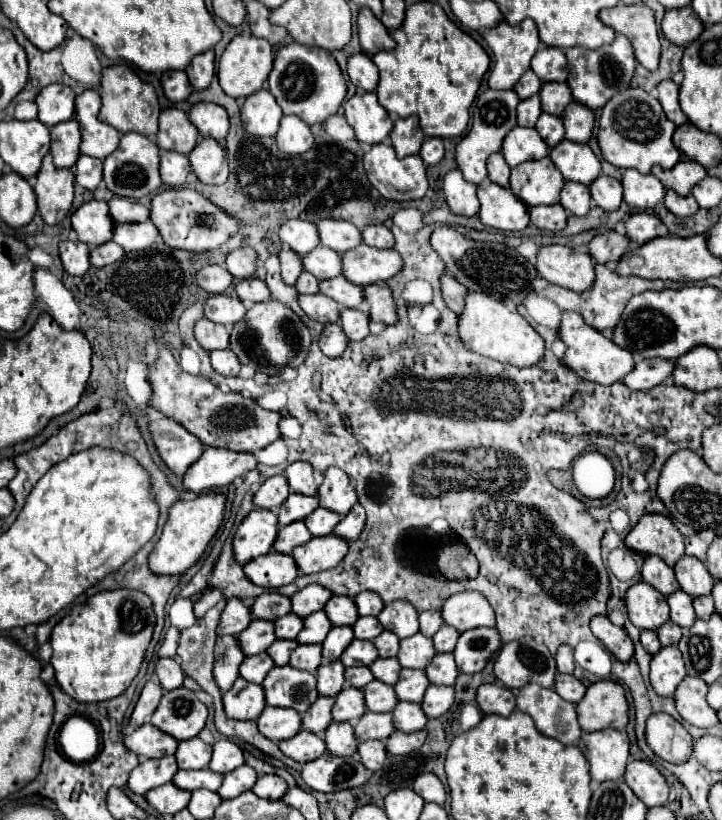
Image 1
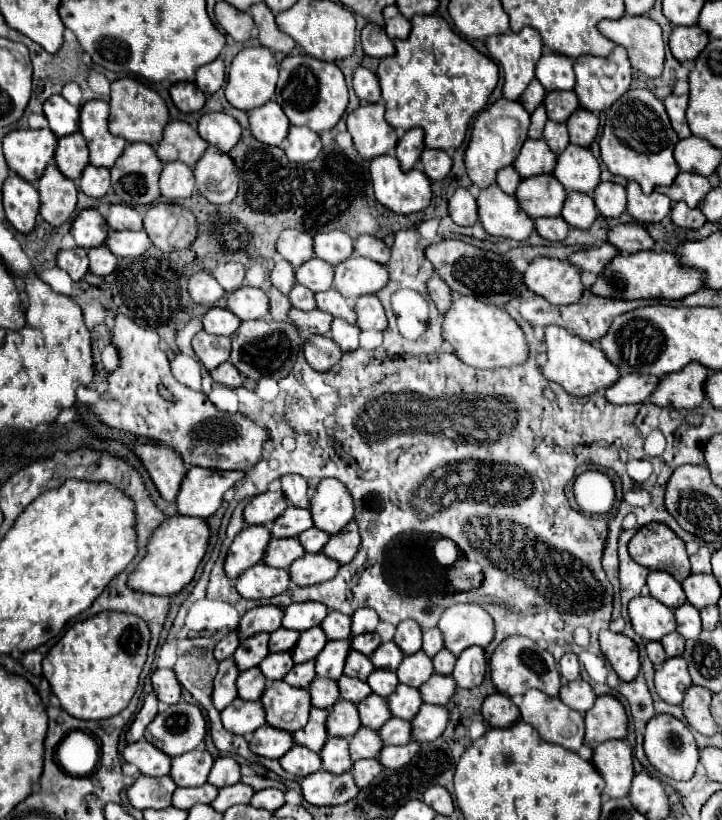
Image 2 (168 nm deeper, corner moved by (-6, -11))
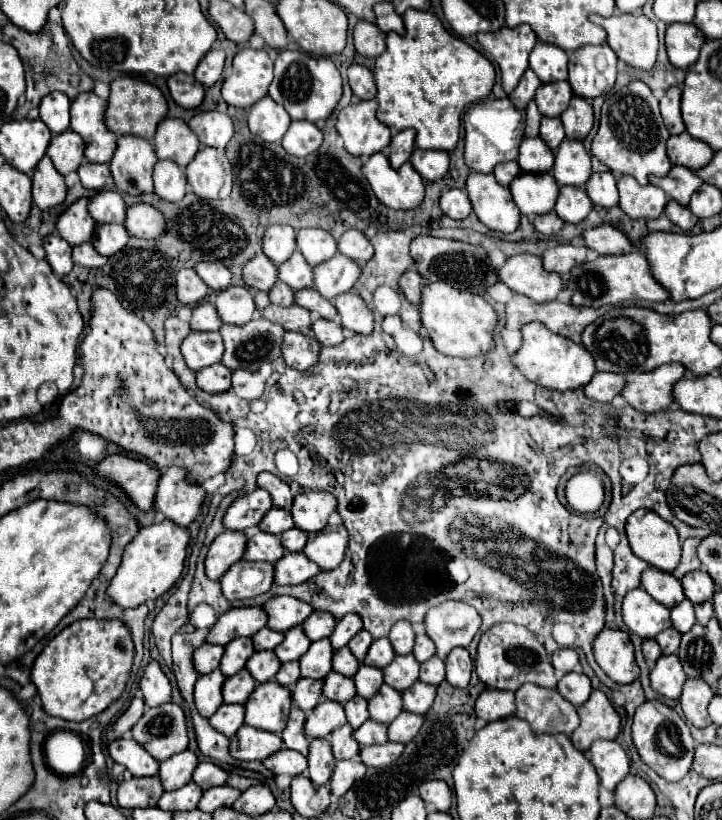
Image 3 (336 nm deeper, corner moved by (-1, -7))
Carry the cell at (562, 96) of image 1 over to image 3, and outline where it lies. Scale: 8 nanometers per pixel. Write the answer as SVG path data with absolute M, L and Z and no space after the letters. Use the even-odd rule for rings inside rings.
M567 82L541 84L539 92L535 92L535 102L543 116L561 116L561 112L567 108L571 98L573 92Z

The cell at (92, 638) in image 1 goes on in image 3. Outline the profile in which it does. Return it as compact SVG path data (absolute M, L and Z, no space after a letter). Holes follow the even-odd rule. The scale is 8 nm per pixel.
M77 620L63 628L37 656L31 682L49 716L81 722L101 714L123 692L133 664L135 646L119 620Z

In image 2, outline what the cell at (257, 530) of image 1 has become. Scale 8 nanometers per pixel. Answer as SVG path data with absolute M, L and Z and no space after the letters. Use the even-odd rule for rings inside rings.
M248 526L232 542L224 562L226 576L236 580L244 570L262 562L272 534L268 526Z

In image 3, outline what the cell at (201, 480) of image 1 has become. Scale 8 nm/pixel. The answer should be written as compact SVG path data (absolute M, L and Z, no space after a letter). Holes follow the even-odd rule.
M167 468L157 484L153 510L179 526L189 526L201 510L203 498L205 490L197 484L187 484L183 470Z

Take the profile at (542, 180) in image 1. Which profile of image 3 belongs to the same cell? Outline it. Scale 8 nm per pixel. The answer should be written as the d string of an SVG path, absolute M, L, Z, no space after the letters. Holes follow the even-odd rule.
M519 174L509 184L511 196L525 216L539 216L553 210L559 186L551 174Z

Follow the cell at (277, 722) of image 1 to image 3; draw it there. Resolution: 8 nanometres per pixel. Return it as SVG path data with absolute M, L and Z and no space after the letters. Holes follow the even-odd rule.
M241 726L229 746L229 752L235 760L245 760L245 762L265 760L267 756L277 752L281 744L283 740L273 732L255 730L251 726Z

